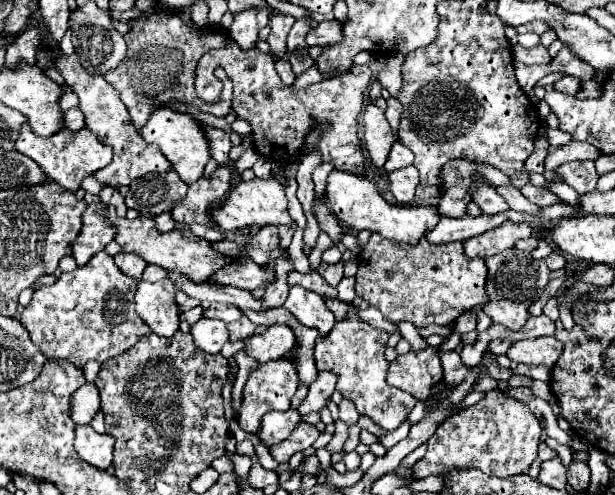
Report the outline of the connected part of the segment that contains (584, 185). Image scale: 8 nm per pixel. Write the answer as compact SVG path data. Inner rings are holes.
M570 161L562 163L556 173L570 185L574 187L580 195L590 193L596 189L598 183L598 173L594 167L594 161Z

